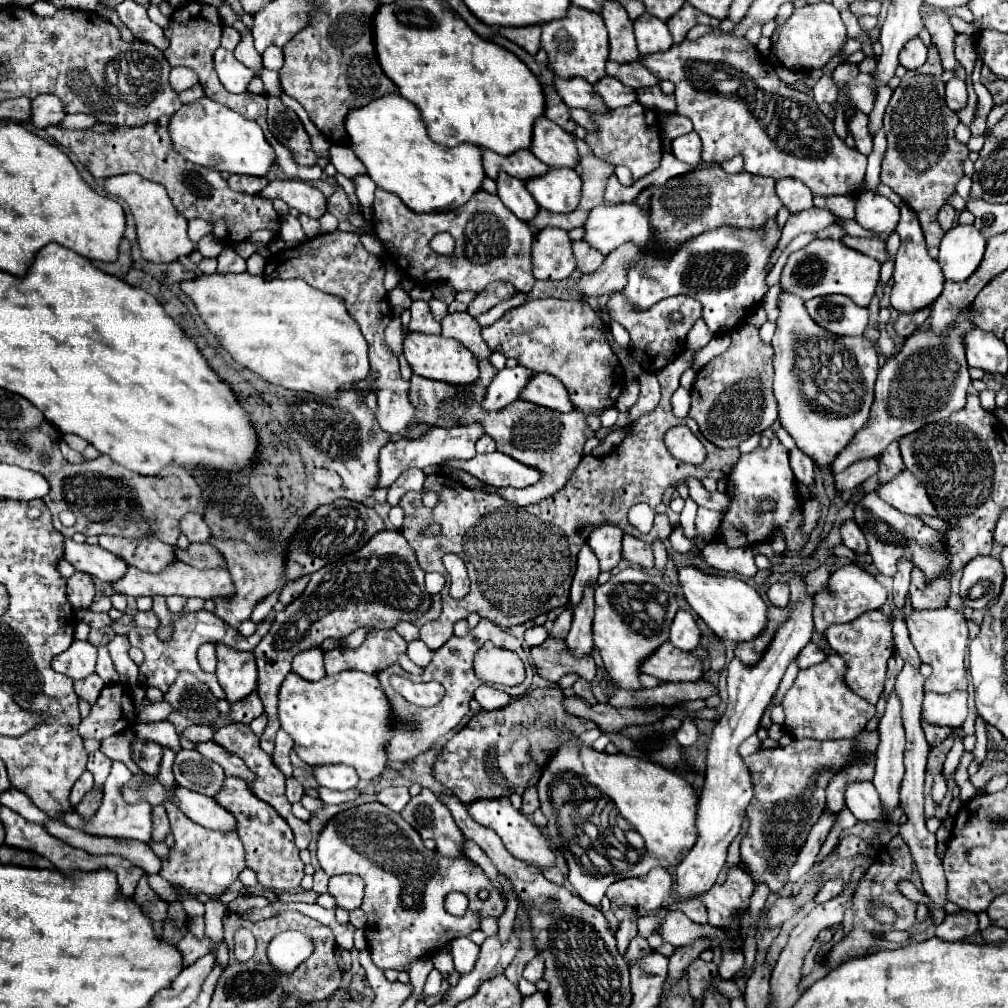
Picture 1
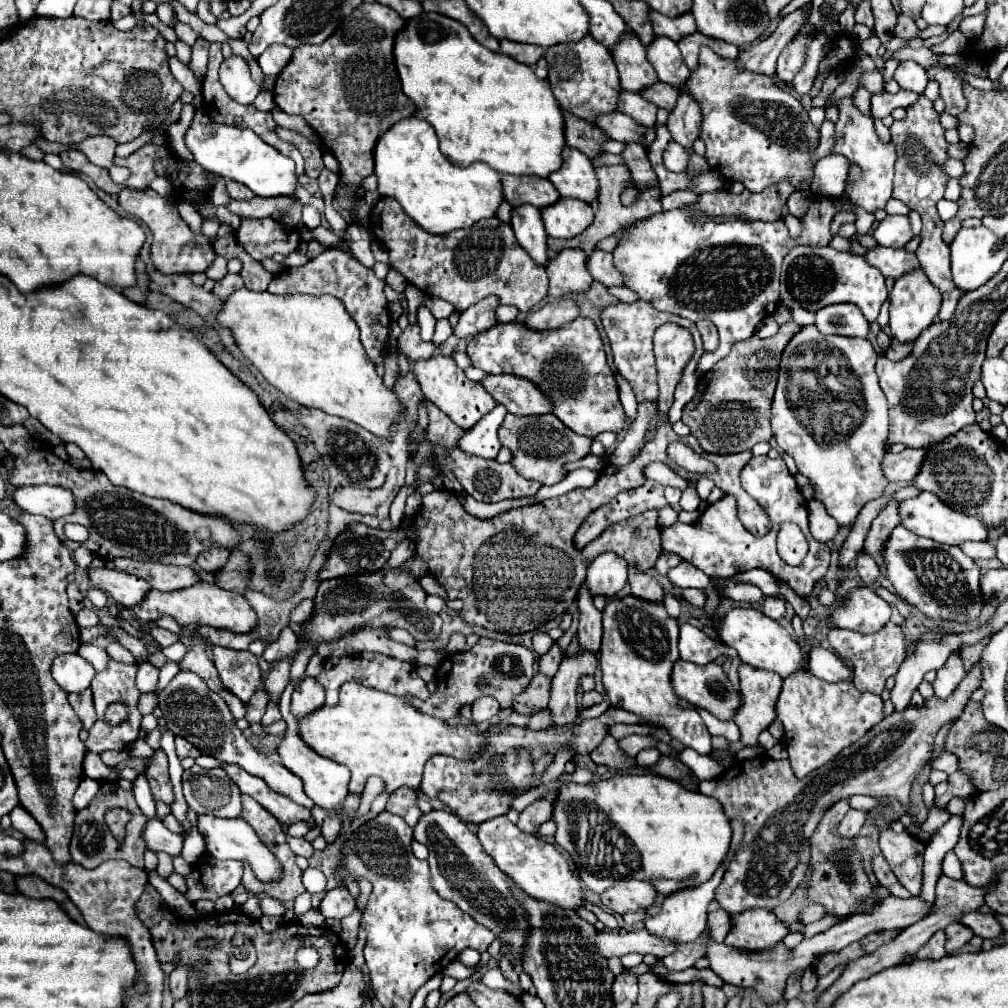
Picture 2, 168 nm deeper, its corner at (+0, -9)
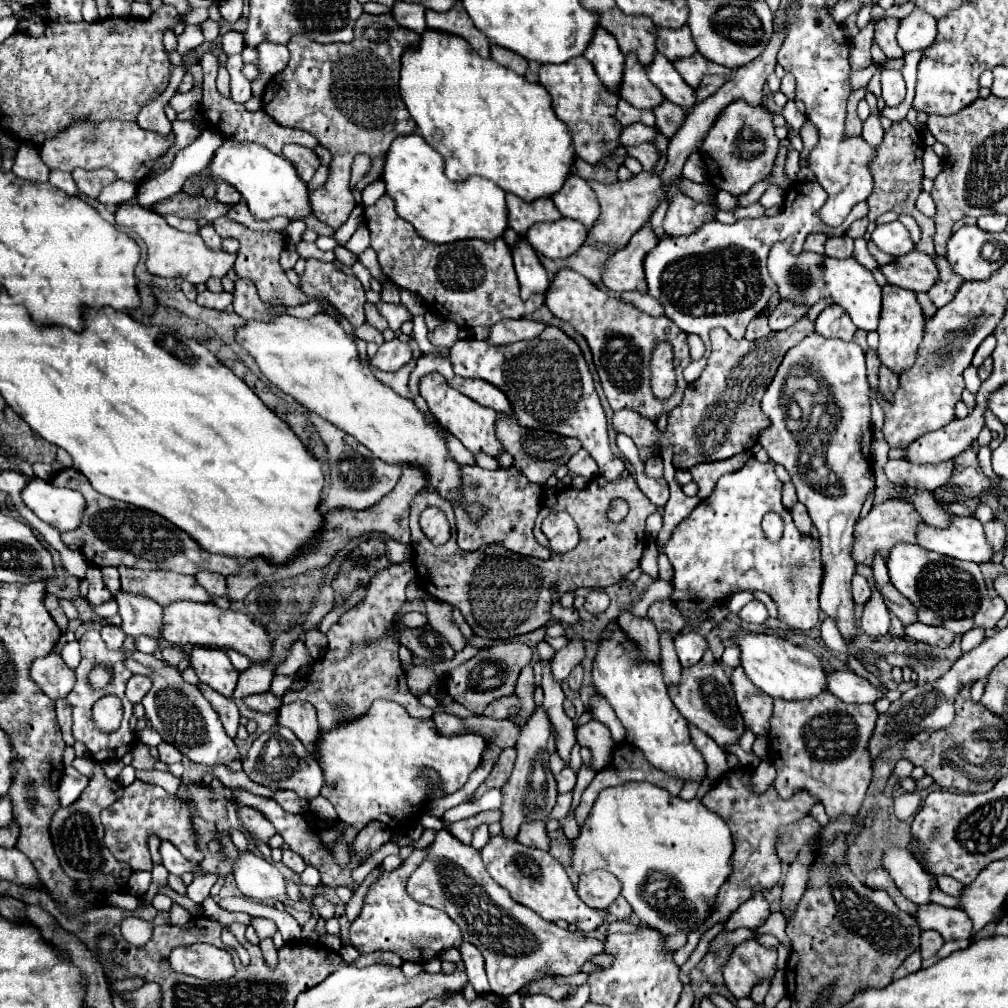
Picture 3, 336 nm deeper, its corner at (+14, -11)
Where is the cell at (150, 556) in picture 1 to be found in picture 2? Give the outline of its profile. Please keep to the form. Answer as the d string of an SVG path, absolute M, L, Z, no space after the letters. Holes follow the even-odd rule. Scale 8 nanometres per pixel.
M116 558L114 566L146 580L152 588L162 592L188 588L200 580L200 576L190 566L166 566L158 562L138 562L132 558Z

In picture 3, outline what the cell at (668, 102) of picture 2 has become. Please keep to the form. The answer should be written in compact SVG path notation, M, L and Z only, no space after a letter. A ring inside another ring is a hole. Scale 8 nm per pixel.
M668 100L660 108L654 108L654 114L656 114L658 130L664 132L664 136L668 136L668 140L682 128L682 124L686 120L684 108L680 108Z

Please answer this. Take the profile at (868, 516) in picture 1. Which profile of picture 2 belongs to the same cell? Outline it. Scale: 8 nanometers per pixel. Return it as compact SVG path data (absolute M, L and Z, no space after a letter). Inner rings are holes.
M898 524L884 542L882 558L886 578L892 582L896 592L926 616L934 620L954 620L958 624L972 622L980 616L984 606L978 590L980 568L958 546L946 546L930 538L916 536Z

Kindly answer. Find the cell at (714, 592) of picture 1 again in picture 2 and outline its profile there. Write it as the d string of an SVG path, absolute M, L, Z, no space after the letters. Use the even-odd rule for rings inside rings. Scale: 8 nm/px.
M752 606L732 608L722 618L718 618L718 638L726 646L736 648L742 662L756 668L770 668L778 672L782 678L806 668L806 656L800 652L796 638L790 636L776 620L770 620Z

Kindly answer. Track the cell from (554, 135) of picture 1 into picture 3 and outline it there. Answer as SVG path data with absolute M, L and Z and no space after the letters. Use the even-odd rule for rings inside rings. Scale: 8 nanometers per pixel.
M578 174L568 178L568 184L554 196L554 204L562 216L582 222L586 228L592 228L600 216L600 204L592 188Z

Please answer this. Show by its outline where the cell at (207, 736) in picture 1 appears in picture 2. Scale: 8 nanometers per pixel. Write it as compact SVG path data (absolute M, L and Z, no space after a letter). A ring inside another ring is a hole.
M176 736L176 754L178 754L178 758L182 760L182 758L186 758L186 756L198 758L202 752L198 752L198 748L196 748L194 744L190 744L186 738Z

